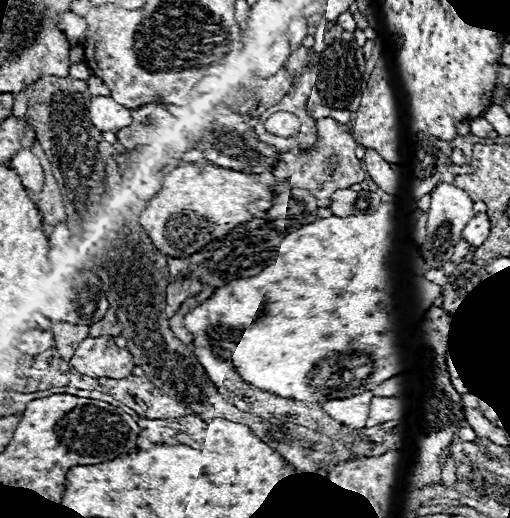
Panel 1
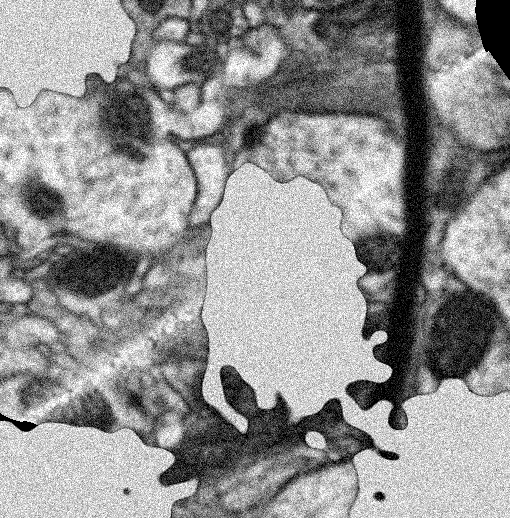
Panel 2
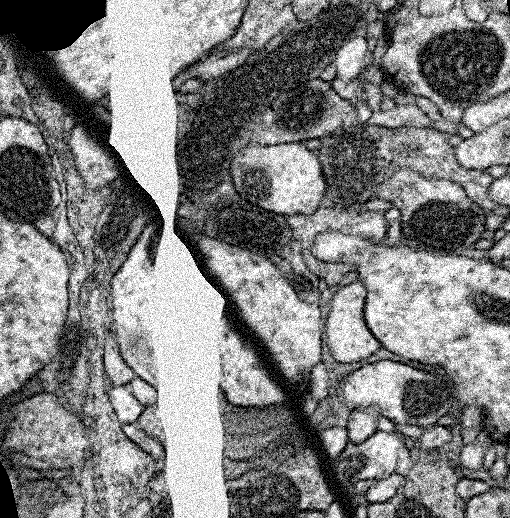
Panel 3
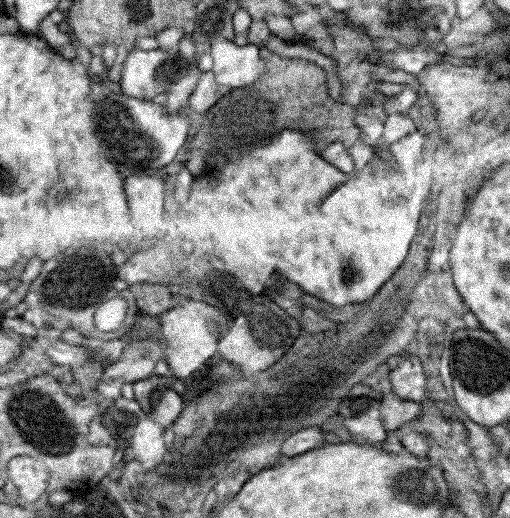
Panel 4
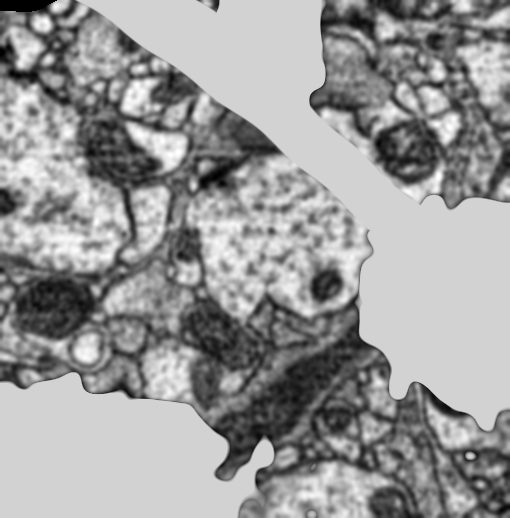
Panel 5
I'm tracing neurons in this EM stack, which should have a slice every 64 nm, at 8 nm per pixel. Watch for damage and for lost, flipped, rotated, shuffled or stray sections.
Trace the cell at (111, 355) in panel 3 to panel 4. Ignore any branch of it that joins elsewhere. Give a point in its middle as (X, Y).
(409, 148)

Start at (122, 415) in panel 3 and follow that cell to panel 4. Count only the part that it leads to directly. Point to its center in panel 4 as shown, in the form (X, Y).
(394, 127)

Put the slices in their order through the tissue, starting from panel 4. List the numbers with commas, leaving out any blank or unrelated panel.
4, 5, 1, 2, 3

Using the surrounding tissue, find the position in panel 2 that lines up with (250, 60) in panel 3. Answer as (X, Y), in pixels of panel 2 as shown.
(277, 448)

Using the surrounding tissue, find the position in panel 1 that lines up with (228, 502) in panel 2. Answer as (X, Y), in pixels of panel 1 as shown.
(23, 153)

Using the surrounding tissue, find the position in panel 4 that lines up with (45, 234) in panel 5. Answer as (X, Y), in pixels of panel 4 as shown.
(54, 220)

